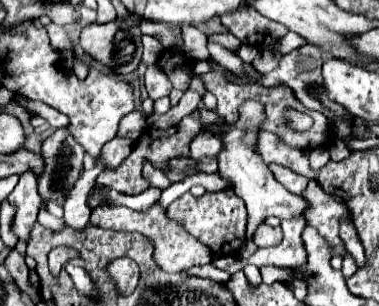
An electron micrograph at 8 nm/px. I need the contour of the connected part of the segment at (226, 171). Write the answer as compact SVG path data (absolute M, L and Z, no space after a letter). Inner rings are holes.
M244 101L240 105L240 117L238 121L224 129L220 139L222 139L222 151L218 153L218 167L220 167L220 175L224 179L228 179L236 191L238 197L244 199L248 214L248 224L246 237L251 240L256 231L256 227L260 223L264 223L266 217L274 215L278 219L288 219L288 217L296 217L296 215L304 215L306 211L306 201L290 191L286 191L270 173L268 165L262 161L258 147L256 147L256 139L258 133L262 131L262 119L266 119L264 107L260 101Z

